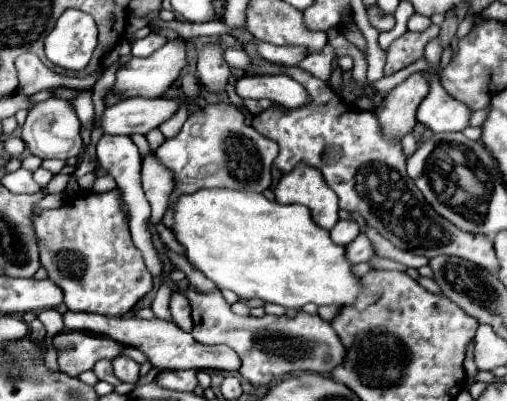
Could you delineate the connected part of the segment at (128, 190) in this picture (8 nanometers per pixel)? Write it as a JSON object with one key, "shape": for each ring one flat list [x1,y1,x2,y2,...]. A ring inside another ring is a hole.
{"shape":[[103,135,97,143,97,159,99,159,101,167,115,177,117,187,123,191,123,201,125,201,125,205,129,209,129,217,131,217,129,219,129,229,131,229,133,243,143,253,145,265,153,273,153,277,161,279,163,277,163,265,161,265,157,249,153,247,153,241,151,241,151,231,149,231,151,207,149,207,149,201,147,201,147,197,143,193,143,187,141,187,141,181,139,181,141,179,141,155,139,155,135,143,131,141,131,137,125,137,125,135]]}

